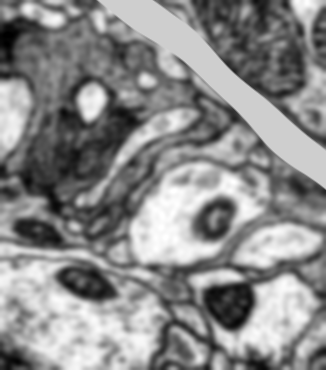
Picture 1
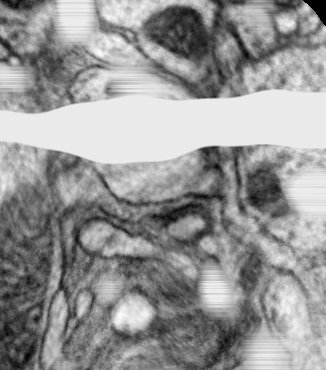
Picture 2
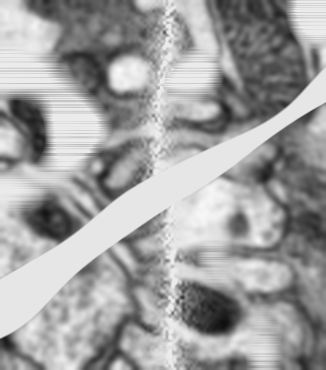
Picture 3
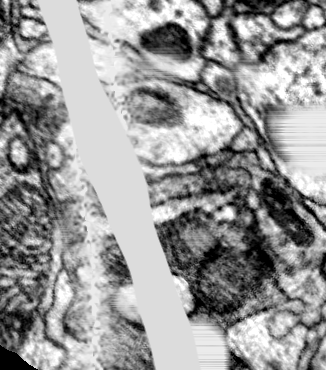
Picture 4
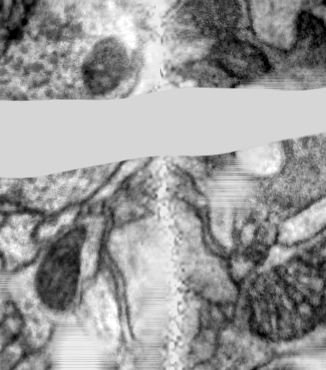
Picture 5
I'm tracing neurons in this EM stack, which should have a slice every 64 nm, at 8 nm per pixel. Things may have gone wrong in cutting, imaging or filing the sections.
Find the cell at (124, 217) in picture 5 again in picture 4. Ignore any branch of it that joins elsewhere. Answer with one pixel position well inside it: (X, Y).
(246, 139)

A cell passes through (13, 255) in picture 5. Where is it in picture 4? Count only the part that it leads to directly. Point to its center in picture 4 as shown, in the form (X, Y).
(254, 35)

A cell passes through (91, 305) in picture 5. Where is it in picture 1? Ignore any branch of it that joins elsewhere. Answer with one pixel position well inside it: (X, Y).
(265, 246)

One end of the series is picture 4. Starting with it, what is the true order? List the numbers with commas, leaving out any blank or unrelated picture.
4, 1, 2, 3, 5

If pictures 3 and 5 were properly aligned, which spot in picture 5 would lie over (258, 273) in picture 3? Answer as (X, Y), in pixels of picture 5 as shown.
(106, 332)

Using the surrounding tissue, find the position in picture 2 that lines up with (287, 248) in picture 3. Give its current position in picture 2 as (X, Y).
(82, 61)

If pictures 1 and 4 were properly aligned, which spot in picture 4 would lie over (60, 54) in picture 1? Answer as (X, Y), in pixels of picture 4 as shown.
(142, 351)

